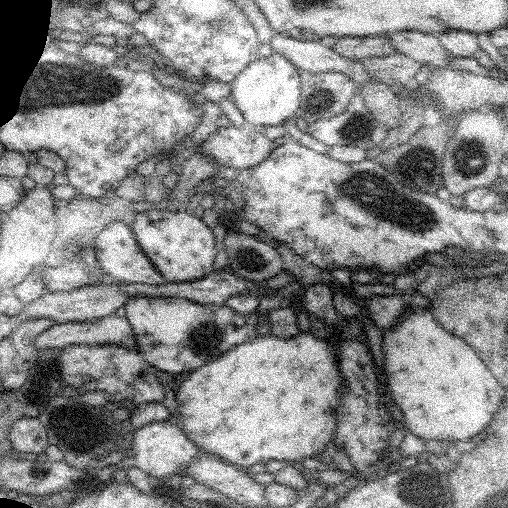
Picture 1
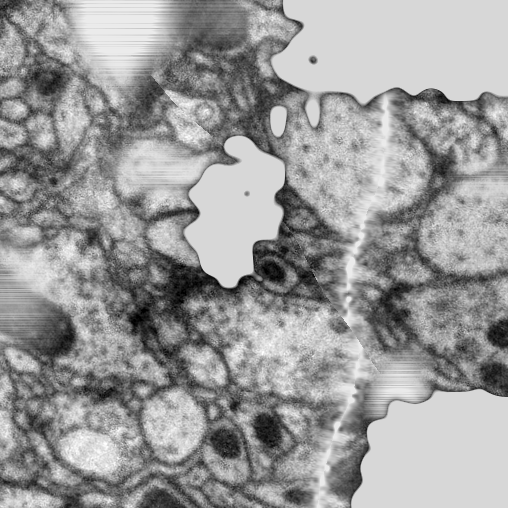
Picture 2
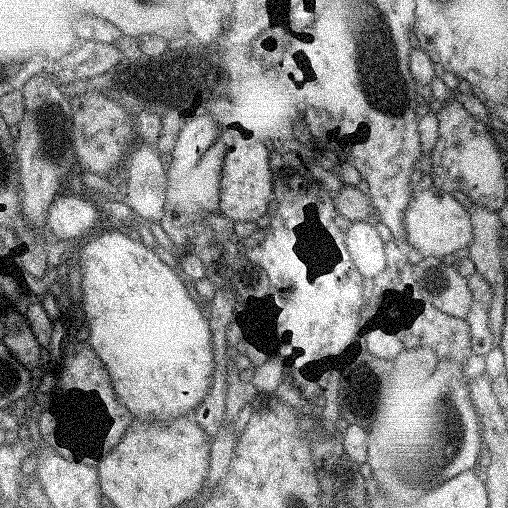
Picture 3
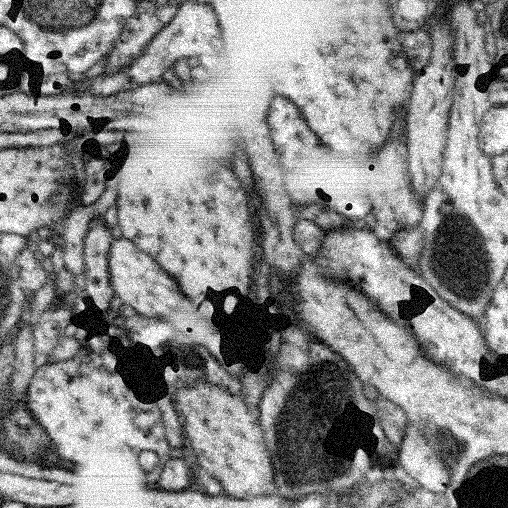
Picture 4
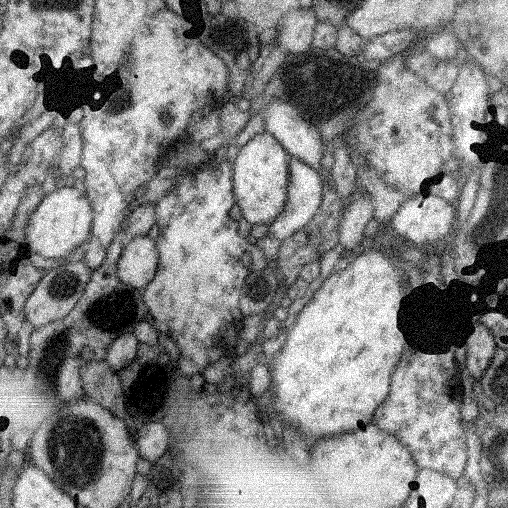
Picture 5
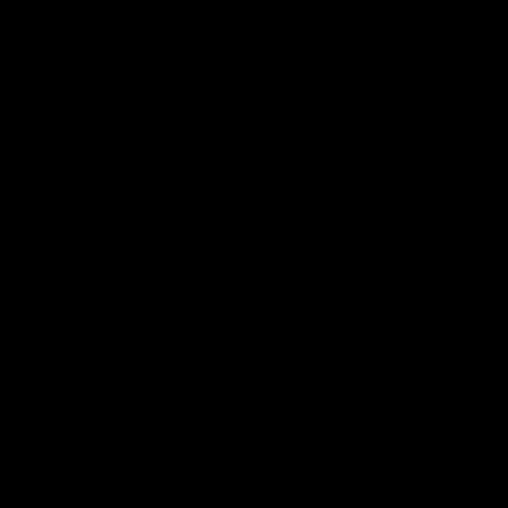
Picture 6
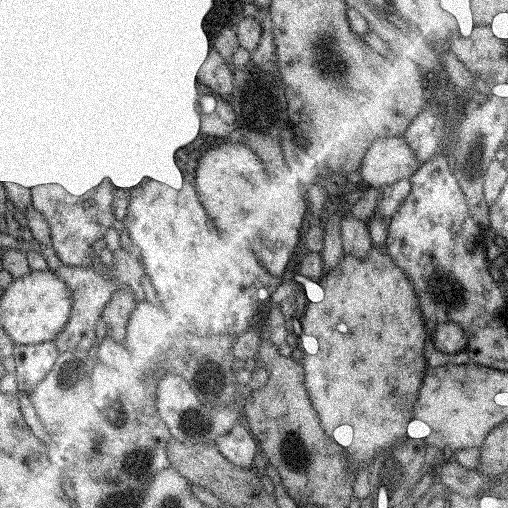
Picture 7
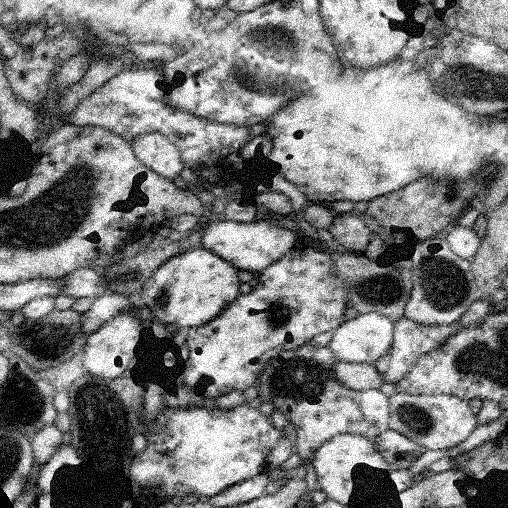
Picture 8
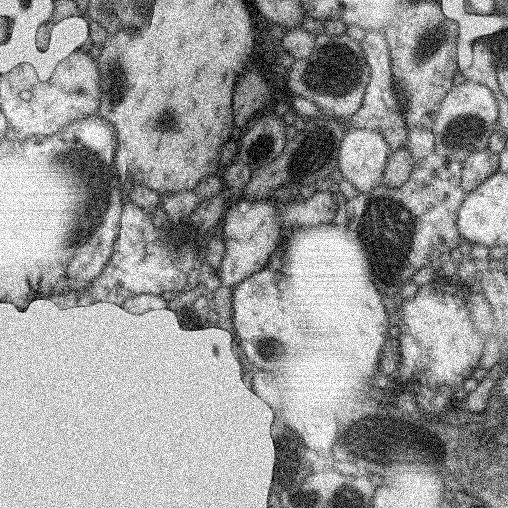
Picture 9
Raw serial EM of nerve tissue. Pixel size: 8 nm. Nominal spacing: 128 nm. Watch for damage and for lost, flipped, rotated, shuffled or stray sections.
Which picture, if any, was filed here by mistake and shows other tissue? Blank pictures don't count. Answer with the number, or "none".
4

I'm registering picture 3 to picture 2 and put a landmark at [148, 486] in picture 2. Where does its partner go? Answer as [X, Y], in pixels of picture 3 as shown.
[492, 221]

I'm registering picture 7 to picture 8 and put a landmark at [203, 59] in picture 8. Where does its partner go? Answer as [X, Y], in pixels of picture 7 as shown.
[461, 224]

